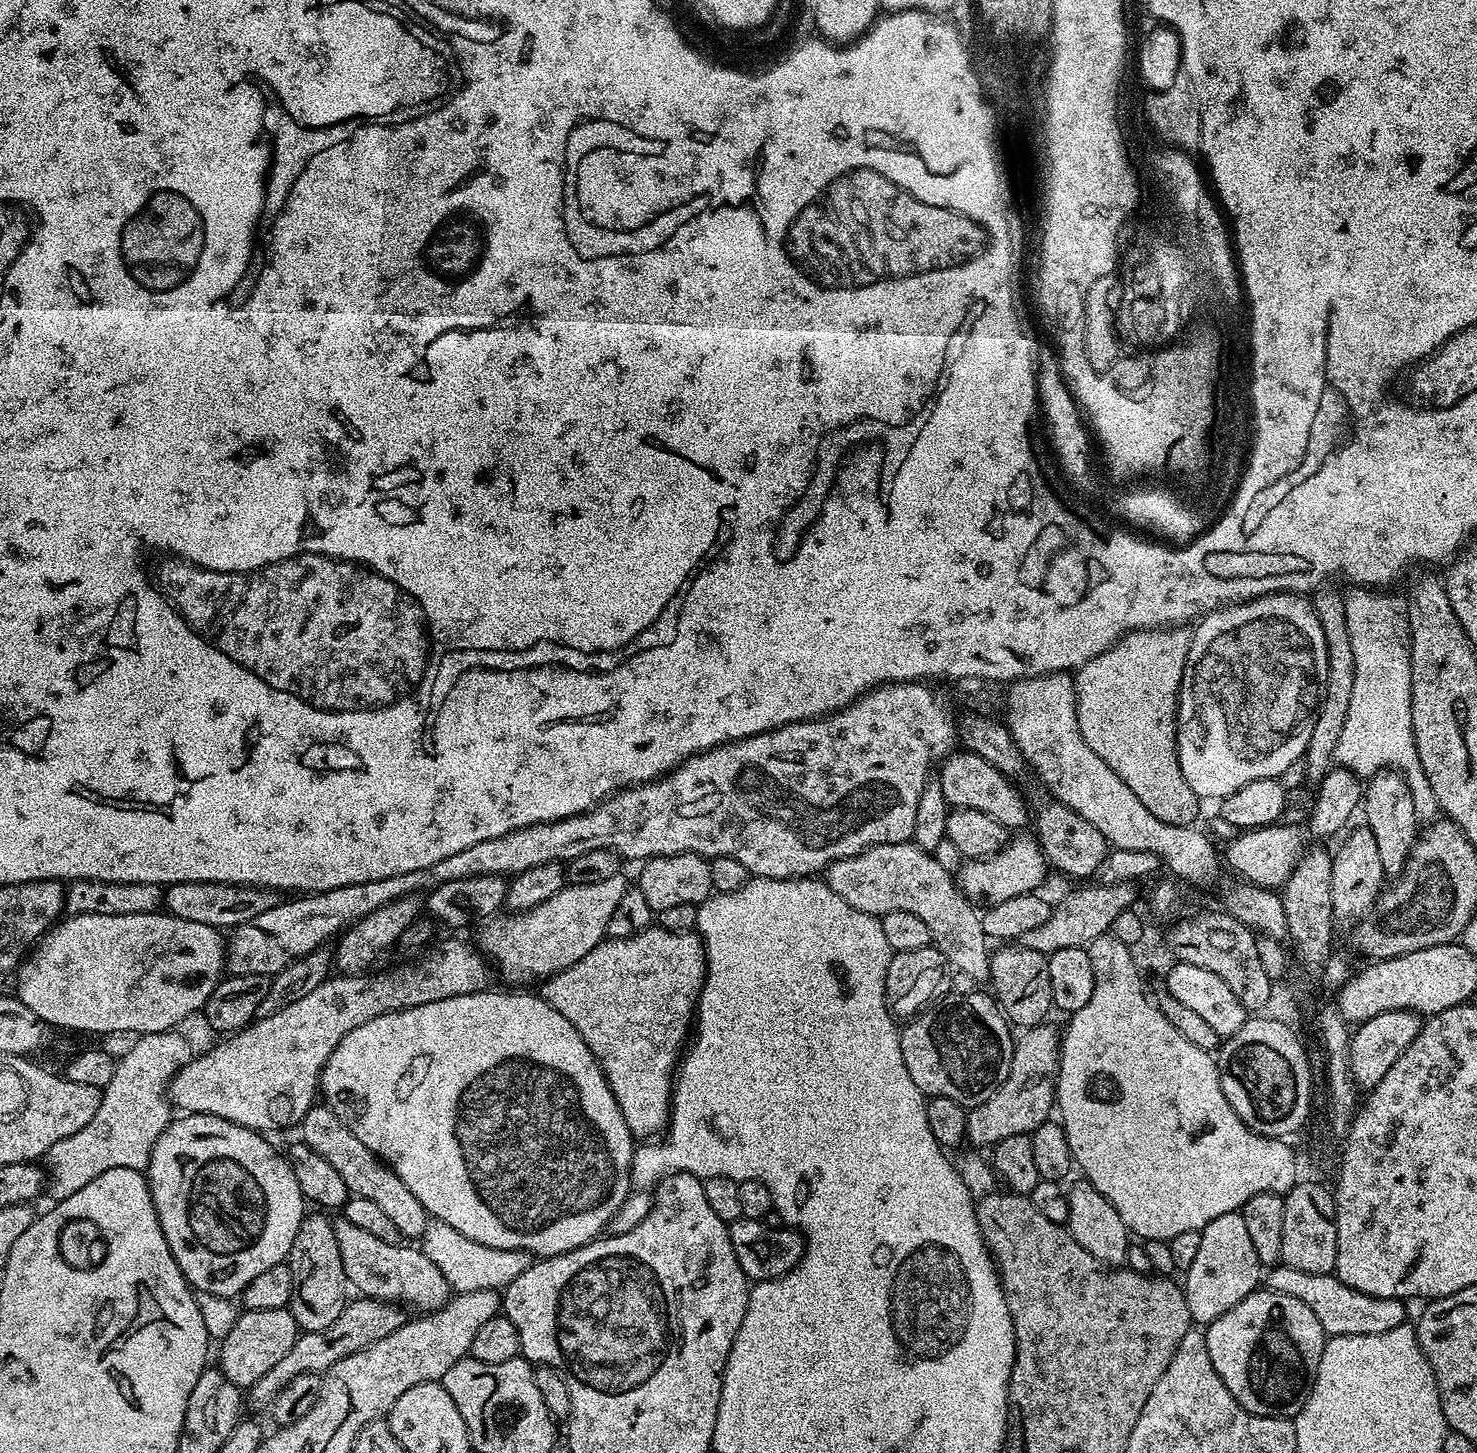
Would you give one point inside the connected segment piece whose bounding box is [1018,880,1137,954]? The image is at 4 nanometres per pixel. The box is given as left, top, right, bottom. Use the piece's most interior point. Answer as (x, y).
(1079, 917)

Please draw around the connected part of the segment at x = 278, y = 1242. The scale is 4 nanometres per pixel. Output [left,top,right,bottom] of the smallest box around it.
[146,1112,306,1298]

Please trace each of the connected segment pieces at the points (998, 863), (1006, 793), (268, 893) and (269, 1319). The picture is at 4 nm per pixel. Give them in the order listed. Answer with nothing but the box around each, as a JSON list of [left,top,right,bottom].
[[958,835,1050,906],[938,750,1020,830],[162,882,281,930],[219,1308,298,1390]]

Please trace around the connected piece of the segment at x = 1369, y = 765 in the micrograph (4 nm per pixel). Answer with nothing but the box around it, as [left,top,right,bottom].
[1334,587,1440,822]

